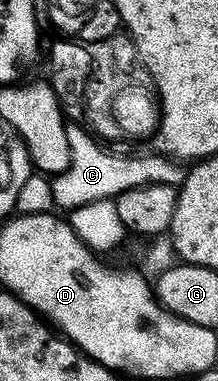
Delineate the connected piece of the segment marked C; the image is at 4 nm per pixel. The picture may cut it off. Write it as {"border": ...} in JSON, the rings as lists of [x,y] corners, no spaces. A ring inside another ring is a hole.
{"border":[[[76,122],[68,124],[68,141],[70,142],[68,169],[51,177],[50,180],[53,202],[57,209],[73,210],[96,200],[111,200],[126,190],[134,190],[138,186],[147,184],[165,184],[171,188],[183,184],[186,168],[181,161],[174,160],[171,156],[138,156],[135,154],[120,156],[124,154],[109,150],[103,143],[93,139],[83,127],[80,129],[78,125],[80,124]]]}

